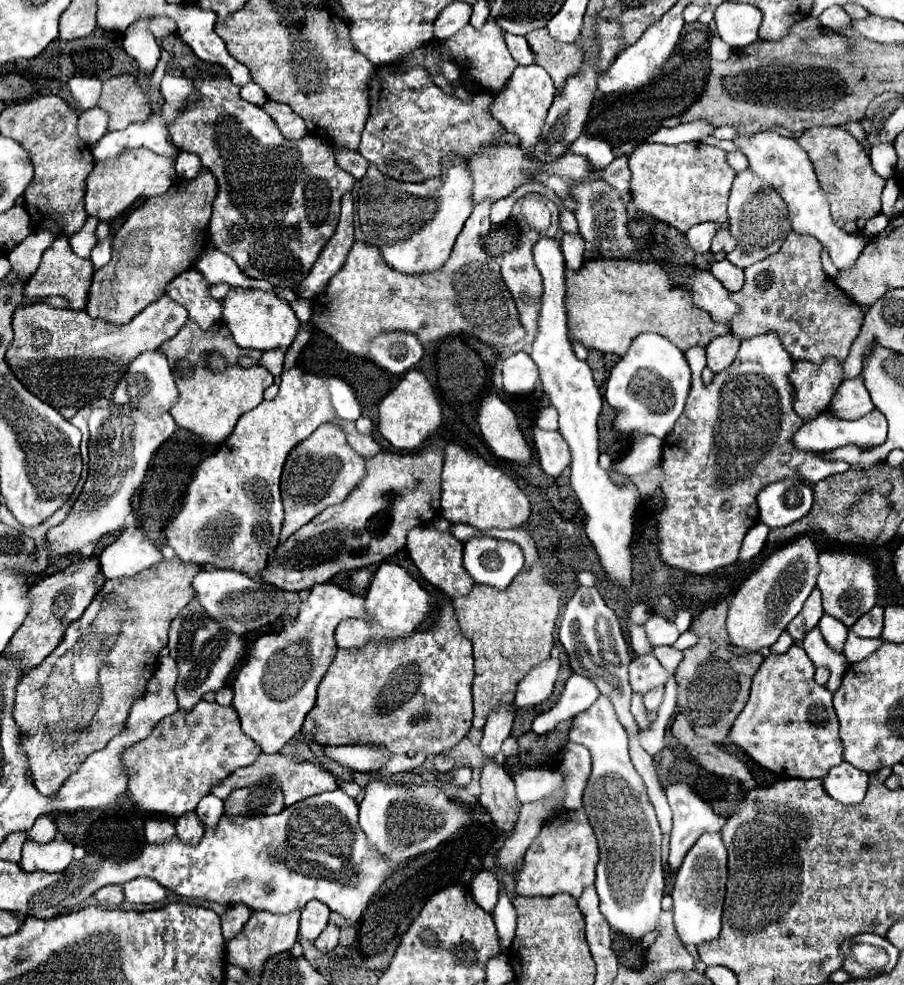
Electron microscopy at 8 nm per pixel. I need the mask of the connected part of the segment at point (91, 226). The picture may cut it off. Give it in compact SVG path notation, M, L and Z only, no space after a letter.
M88 217L84 227L74 233L70 237L70 245L72 245L72 251L78 255L78 257L90 257L90 251L94 249L94 245L98 243L96 239L96 227L98 227L98 219L96 217Z

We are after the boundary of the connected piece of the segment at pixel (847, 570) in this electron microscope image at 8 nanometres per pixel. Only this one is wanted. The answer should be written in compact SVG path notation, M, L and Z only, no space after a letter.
M824 551L820 553L818 589L822 591L824 611L852 627L864 613L876 605L876 567L860 553L850 551Z

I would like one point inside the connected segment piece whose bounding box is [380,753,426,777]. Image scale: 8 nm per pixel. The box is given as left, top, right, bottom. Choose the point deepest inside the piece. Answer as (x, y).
(398, 763)

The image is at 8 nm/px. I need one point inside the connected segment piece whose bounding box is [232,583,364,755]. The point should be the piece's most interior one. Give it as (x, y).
(276, 687)

